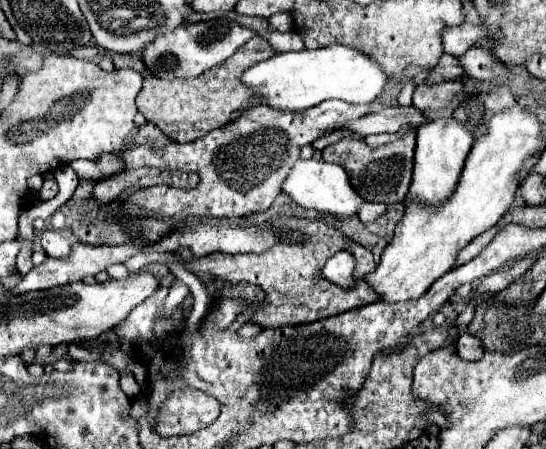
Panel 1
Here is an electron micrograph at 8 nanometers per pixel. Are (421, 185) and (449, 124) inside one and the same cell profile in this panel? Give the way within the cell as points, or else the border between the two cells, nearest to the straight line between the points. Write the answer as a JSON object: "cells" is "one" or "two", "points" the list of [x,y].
{"cells":"one","points":[[437,153]]}

